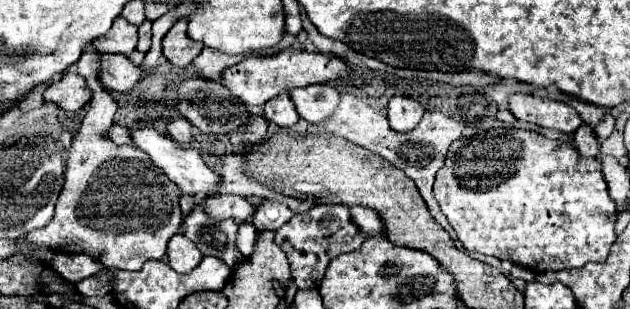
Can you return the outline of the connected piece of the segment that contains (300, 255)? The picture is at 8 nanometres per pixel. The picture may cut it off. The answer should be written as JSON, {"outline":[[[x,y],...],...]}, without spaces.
{"outline":[[[313,206],[303,214],[295,214],[287,224],[275,230],[275,244],[287,254],[291,264],[291,274],[295,276],[297,288],[317,288],[325,274],[327,264],[345,252],[361,248],[361,244],[371,236],[383,234],[383,222],[377,212],[363,206]]]}

